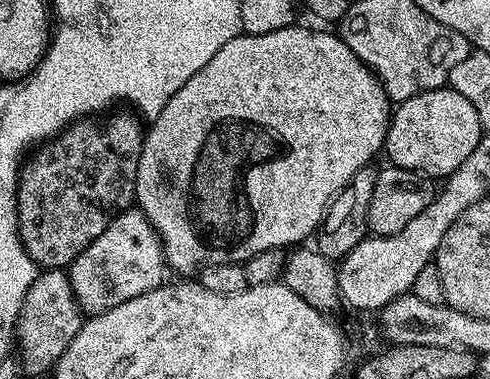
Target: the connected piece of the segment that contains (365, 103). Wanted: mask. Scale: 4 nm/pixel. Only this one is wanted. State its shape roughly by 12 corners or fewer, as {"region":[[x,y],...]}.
{"region":[[334,32],[229,39],[135,201],[198,274],[320,228],[392,102]]}

